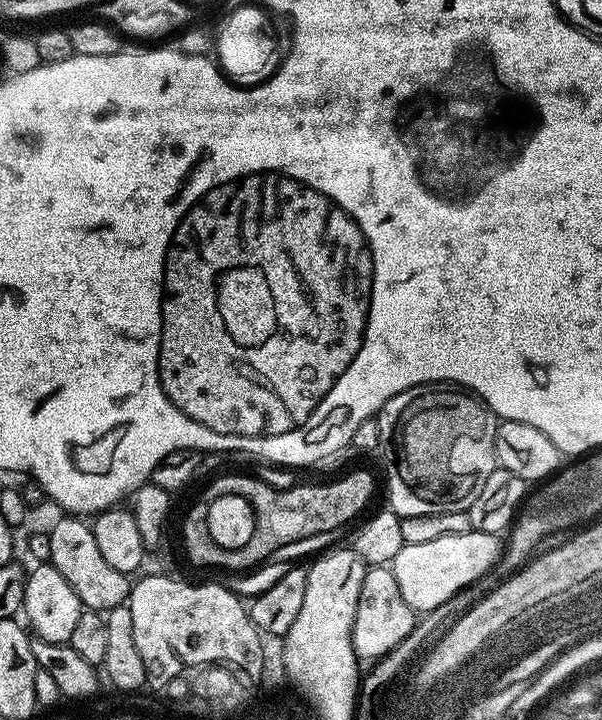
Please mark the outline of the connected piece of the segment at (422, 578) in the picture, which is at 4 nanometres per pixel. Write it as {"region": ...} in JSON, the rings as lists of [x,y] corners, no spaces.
{"region":[[[474,532],[466,534],[450,534],[442,538],[434,538],[434,542],[414,542],[403,544],[397,556],[390,563],[394,579],[398,581],[398,590],[402,590],[402,598],[418,614],[433,612],[442,602],[446,602],[451,596],[458,596],[464,589],[471,588],[488,571],[491,570],[502,556],[502,540],[495,532]]]}

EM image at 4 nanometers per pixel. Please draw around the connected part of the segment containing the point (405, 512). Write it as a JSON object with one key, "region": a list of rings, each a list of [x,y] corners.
{"region":[[[430,384],[408,388],[384,403],[386,414],[378,414],[379,451],[400,452],[400,470],[392,470],[386,477],[386,504],[401,518],[467,512],[482,486],[486,486],[486,478],[498,466],[497,413],[471,391],[436,391],[440,390]]]}

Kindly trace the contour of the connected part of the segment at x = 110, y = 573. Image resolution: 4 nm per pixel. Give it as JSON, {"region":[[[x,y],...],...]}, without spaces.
{"region":[[[68,514],[60,519],[54,530],[50,530],[48,536],[52,555],[51,563],[58,570],[58,574],[62,574],[62,578],[66,578],[70,586],[74,586],[74,594],[78,594],[81,605],[85,609],[104,614],[109,608],[117,608],[118,605],[127,601],[130,580],[125,573],[114,570],[114,566],[106,562],[106,558],[102,558],[98,550],[98,542],[94,542],[91,523],[83,524],[80,520],[83,519]]]}

